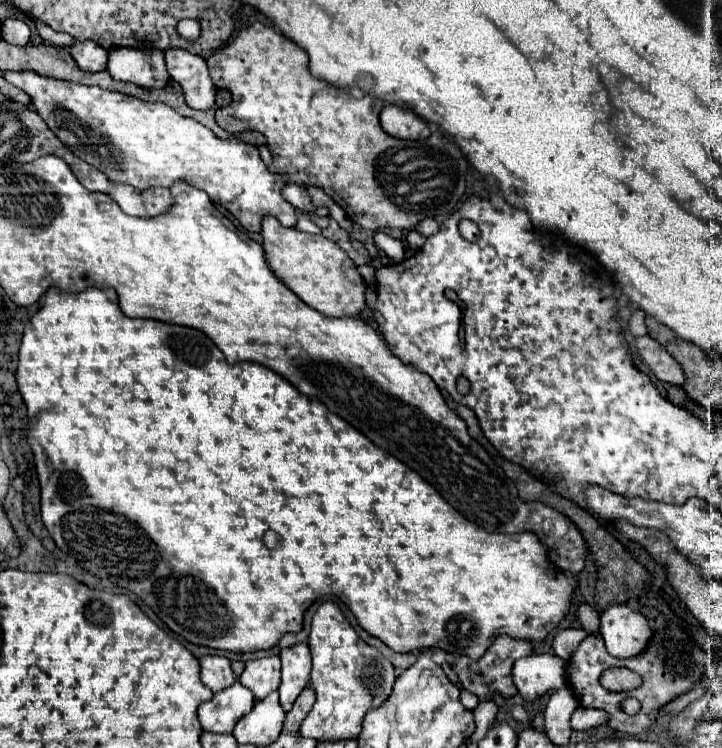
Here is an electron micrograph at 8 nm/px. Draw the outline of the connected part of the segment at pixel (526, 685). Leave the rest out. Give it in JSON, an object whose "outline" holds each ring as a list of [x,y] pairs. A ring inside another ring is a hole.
{"outline":[[[529,654],[515,660],[513,682],[519,694],[527,700],[535,700],[551,690],[563,688],[565,682],[565,660],[555,654]]]}

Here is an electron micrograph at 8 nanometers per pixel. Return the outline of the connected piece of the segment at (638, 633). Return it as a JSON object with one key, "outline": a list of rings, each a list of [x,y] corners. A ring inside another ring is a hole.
{"outline":[[[615,604],[601,614],[599,634],[611,656],[631,658],[647,646],[651,628],[643,614],[633,612],[627,604]]]}

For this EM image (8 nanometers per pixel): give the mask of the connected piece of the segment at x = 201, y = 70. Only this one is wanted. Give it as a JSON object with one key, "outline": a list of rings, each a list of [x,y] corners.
{"outline":[[[175,48],[165,52],[165,62],[171,78],[181,84],[187,106],[195,110],[211,110],[215,106],[217,88],[211,82],[207,62],[201,56]]]}

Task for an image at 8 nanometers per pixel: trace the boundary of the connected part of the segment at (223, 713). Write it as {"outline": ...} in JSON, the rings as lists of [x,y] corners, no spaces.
{"outline":[[[233,682],[229,688],[223,688],[219,692],[213,694],[213,698],[209,702],[203,702],[199,706],[199,722],[201,722],[201,728],[203,730],[209,730],[209,732],[233,732],[233,726],[235,722],[245,716],[251,706],[255,704],[255,696],[251,694],[251,690],[247,690],[241,682]]]}

